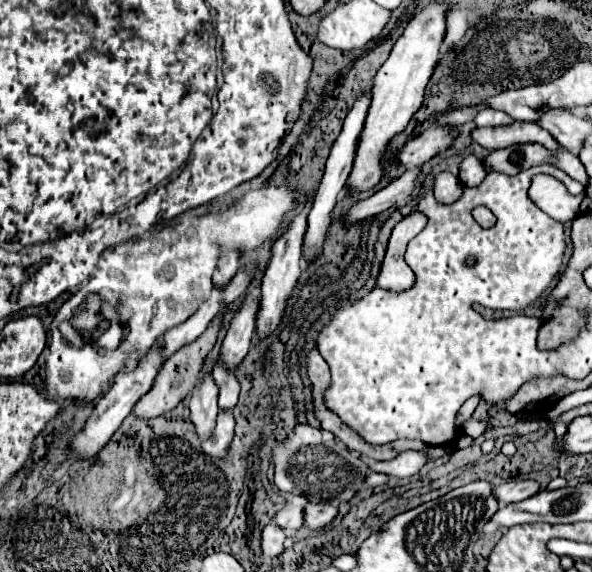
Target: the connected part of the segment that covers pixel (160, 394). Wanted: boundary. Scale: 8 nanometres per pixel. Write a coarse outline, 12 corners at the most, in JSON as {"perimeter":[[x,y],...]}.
{"perimeter":[[221,316],[195,342],[163,362],[153,388],[135,404],[155,418],[193,390],[217,340]]}

